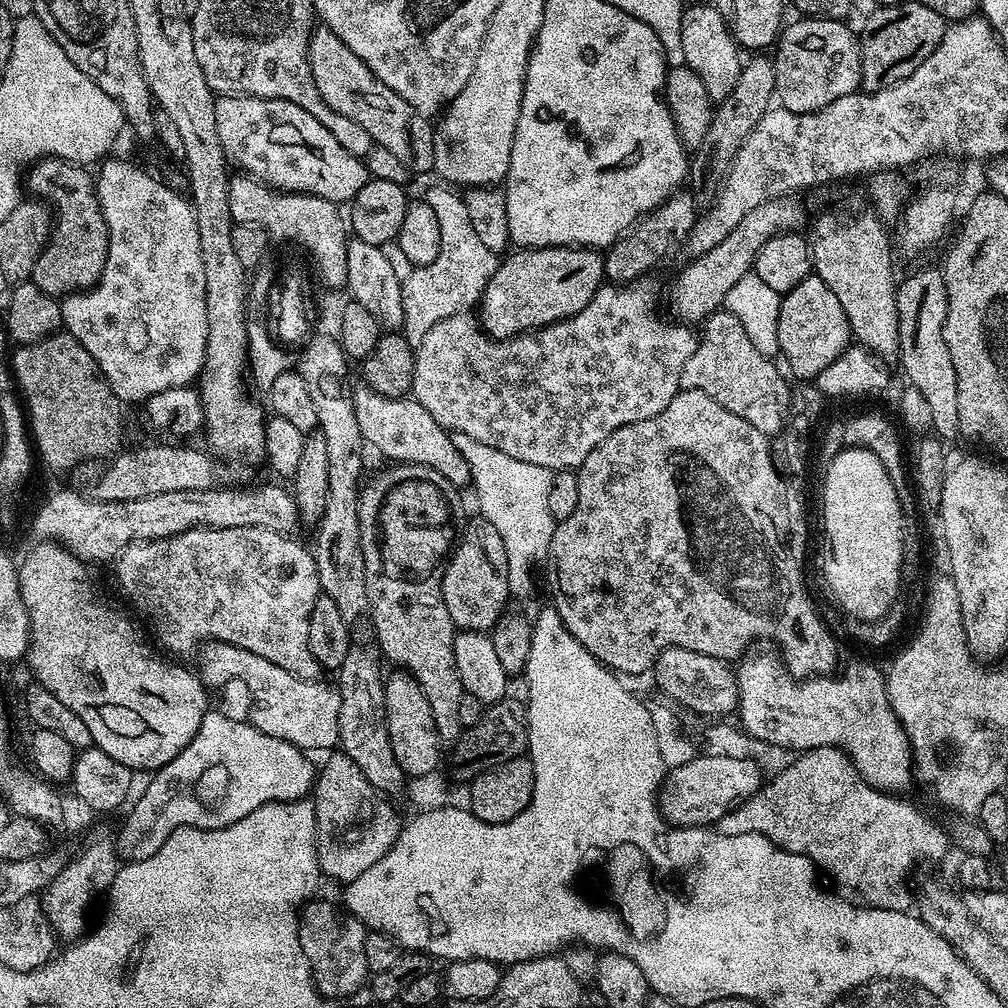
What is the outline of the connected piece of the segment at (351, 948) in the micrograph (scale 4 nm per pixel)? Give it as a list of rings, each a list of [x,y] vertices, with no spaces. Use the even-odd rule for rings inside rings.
[[[313,898],[303,905],[299,913],[300,921],[300,941],[302,950],[308,959],[308,965],[312,971],[312,981],[316,983],[316,988],[321,996],[331,998],[331,996],[352,996],[360,987],[365,987],[370,973],[366,966],[366,938],[368,932],[364,923],[357,916],[345,910],[339,903],[331,904],[328,900]]]

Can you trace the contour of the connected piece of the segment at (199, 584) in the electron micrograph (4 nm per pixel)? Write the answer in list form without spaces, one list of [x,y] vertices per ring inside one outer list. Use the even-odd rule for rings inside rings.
[[[202,527],[161,540],[138,540],[116,557],[116,584],[136,603],[138,611],[148,615],[157,638],[172,652],[195,653],[201,642],[213,640],[258,654],[258,658],[266,658],[266,662],[274,662],[303,680],[314,680],[322,669],[310,654],[308,635],[310,610],[321,595],[320,583],[311,551],[292,538],[269,528]]]

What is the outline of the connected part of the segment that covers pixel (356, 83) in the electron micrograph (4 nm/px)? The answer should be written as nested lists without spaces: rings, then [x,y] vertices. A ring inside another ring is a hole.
[[[323,26],[313,27],[312,37],[308,43],[308,65],[314,78],[314,86],[318,86],[318,94],[322,94],[322,102],[326,102],[330,110],[338,110],[342,118],[350,118],[350,122],[358,122],[358,126],[362,126],[362,130],[370,134],[373,145],[386,146],[386,150],[392,151],[402,161],[402,166],[408,168],[409,173],[433,171],[433,121],[429,117],[418,114],[418,110],[414,110],[414,106],[410,106],[406,98],[394,94],[394,90],[390,90],[390,86],[386,86],[386,82],[382,82],[382,78],[378,78],[374,70],[370,70],[370,66],[366,66],[366,62],[362,62],[362,58],[358,58],[354,50],[350,50],[350,46],[346,46],[346,42],[342,42],[342,38],[334,34],[334,30]]]

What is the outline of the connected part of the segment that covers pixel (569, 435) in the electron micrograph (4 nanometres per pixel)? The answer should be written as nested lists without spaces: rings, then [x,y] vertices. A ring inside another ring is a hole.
[[[641,278],[619,286],[611,282],[605,283],[594,294],[594,298],[590,298],[590,302],[586,302],[586,306],[578,310],[578,314],[508,339],[492,339],[481,328],[479,319],[468,310],[443,318],[437,325],[430,327],[420,344],[414,348],[410,396],[421,403],[434,416],[435,422],[440,423],[449,433],[461,432],[478,442],[486,442],[486,446],[494,446],[494,450],[502,450],[502,454],[510,454],[510,458],[518,458],[522,462],[534,462],[534,466],[542,466],[549,470],[579,469],[580,464],[586,462],[586,454],[590,454],[594,446],[610,438],[614,430],[627,424],[642,422],[666,410],[666,406],[670,406],[670,398],[674,398],[681,389],[682,366],[686,366],[686,358],[690,358],[690,354],[696,349],[698,336],[683,322],[673,322],[668,318],[659,320],[656,317],[656,288],[650,281],[651,279]]]

